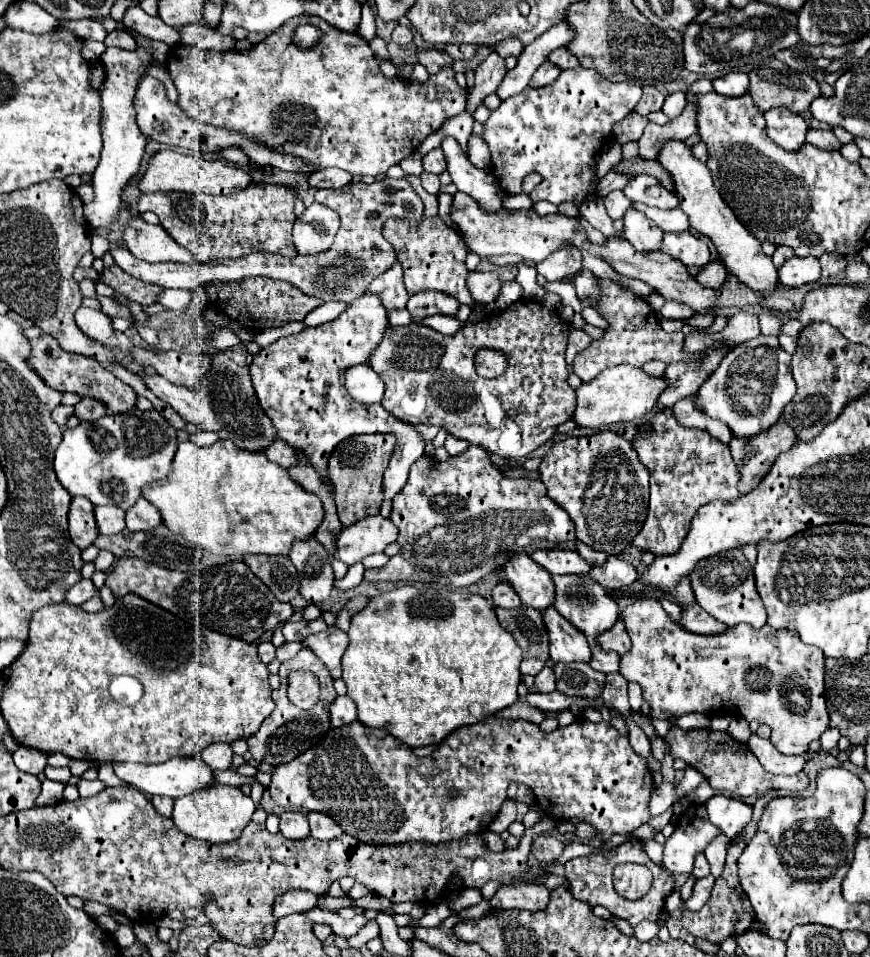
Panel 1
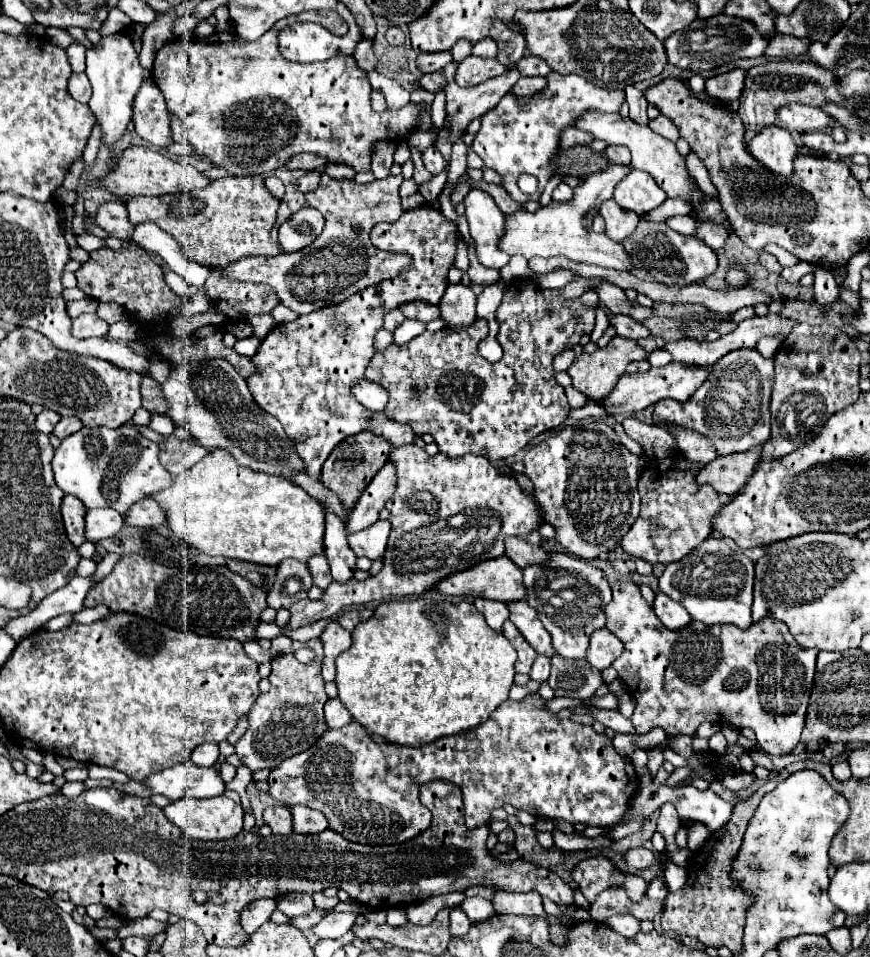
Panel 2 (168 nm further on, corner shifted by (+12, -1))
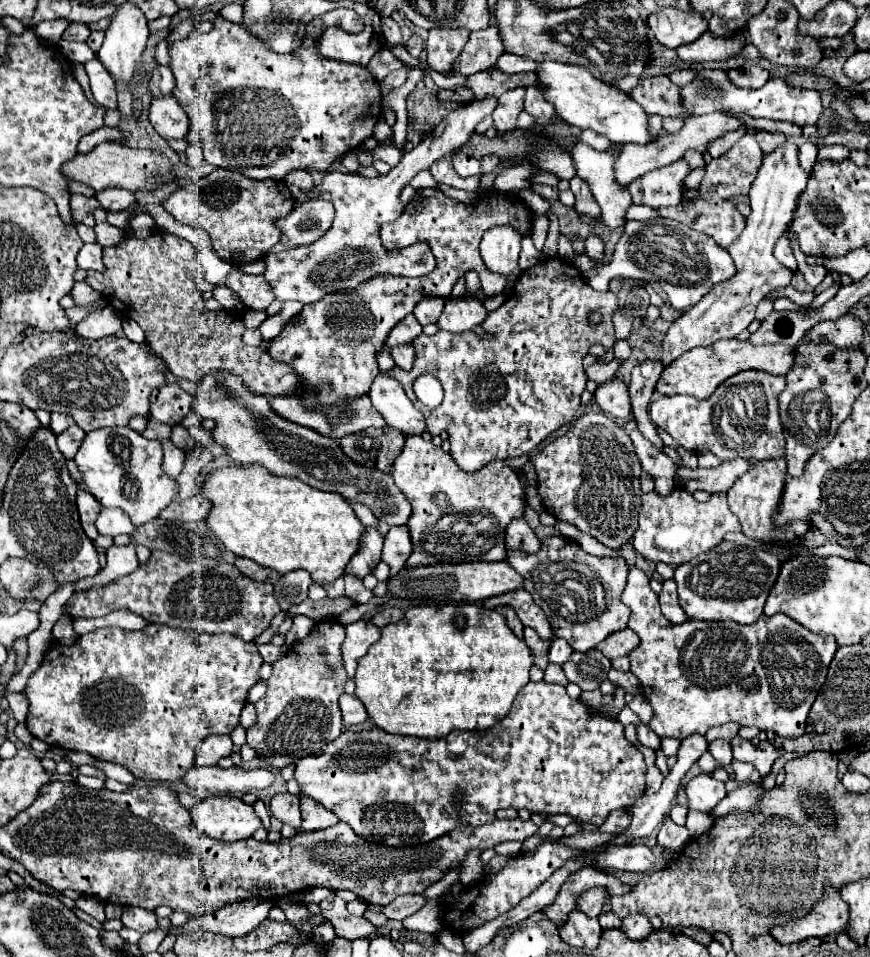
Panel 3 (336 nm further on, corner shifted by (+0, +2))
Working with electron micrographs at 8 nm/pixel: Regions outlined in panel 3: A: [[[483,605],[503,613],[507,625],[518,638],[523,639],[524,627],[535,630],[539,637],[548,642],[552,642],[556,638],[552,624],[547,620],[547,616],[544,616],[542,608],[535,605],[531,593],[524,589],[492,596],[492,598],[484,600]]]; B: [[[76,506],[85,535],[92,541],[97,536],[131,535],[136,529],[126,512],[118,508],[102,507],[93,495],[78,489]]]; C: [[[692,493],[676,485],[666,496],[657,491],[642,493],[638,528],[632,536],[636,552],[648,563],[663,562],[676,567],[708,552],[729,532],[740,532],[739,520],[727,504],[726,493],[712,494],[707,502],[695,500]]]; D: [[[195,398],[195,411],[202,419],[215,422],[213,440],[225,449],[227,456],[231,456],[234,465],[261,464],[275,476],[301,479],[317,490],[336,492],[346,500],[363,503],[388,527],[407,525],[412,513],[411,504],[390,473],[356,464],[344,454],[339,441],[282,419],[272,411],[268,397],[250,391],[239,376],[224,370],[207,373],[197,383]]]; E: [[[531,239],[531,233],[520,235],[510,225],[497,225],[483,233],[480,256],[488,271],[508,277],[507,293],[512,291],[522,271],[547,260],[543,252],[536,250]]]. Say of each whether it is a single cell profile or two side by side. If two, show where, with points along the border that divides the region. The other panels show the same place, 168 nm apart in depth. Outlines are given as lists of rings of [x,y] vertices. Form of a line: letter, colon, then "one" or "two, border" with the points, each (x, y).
A: two, border (499, 609), (505, 605), (511, 607), (524, 626)
B: two, border (102, 507), (94, 521), (99, 534)
C: one
D: one
E: two, border (522, 235), (517, 262), (522, 270)

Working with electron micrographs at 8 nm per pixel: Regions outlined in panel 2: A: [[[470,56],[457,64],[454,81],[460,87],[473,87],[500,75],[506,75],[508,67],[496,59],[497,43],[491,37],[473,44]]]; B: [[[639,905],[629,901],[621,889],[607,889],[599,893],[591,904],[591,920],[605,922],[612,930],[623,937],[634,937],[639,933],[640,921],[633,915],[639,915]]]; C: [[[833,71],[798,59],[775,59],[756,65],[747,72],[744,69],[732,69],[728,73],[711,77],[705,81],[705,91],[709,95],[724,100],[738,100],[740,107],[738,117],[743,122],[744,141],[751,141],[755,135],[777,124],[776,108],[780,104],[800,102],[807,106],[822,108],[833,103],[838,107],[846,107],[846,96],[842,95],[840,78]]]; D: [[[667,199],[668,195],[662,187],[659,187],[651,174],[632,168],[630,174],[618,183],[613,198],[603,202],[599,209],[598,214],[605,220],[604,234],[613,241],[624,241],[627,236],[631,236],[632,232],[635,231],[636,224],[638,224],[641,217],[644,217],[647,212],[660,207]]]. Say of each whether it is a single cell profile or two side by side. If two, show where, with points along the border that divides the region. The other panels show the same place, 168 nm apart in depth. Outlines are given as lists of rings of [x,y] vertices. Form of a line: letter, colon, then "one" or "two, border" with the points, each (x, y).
A: two, border (470, 55), (473, 54), (480, 58), (495, 58)
B: two, border (633, 914), (613, 914), (604, 921)
C: two, border (746, 72), (742, 92), (738, 100)
D: two, border (614, 197), (623, 208), (633, 210), (641, 216)

